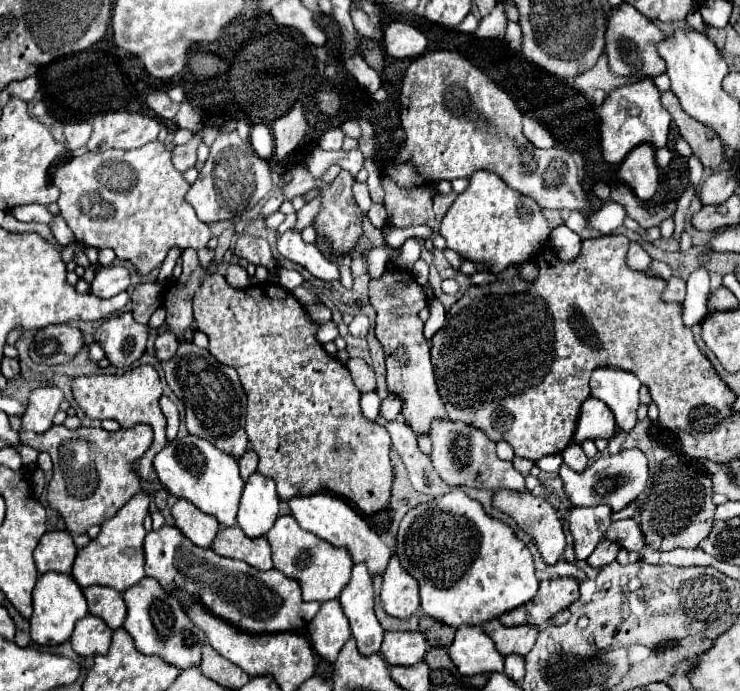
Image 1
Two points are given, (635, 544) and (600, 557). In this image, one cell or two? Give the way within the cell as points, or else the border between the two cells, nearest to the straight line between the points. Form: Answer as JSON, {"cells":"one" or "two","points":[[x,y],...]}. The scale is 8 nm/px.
{"cells":"two","points":[[604,539],[613,540],[614,543],[619,543],[622,547]]}

